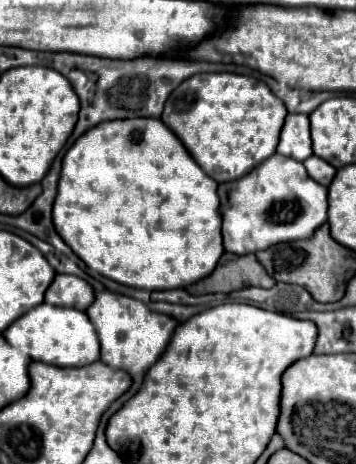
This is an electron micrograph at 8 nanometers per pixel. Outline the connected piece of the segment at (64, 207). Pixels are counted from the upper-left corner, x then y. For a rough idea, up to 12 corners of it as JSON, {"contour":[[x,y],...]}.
{"contour":[[161,119],[63,157],[53,225],[135,289],[207,277],[217,183]]}

